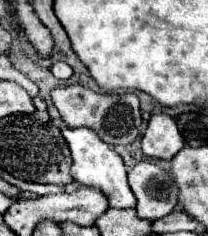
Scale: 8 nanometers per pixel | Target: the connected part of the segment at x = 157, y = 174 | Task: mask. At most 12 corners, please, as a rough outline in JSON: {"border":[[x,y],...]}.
{"border":[[151,162],[129,172],[137,216],[157,220],[177,204],[177,186]]}

